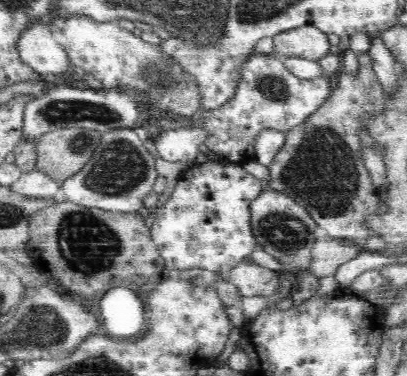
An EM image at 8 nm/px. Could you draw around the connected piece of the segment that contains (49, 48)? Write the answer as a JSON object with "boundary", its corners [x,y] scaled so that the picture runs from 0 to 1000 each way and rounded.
{"boundary":[[[74,64],[44,101],[39,128],[49,160],[98,199],[130,205],[179,176],[152,117],[133,106],[113,64]]]}

